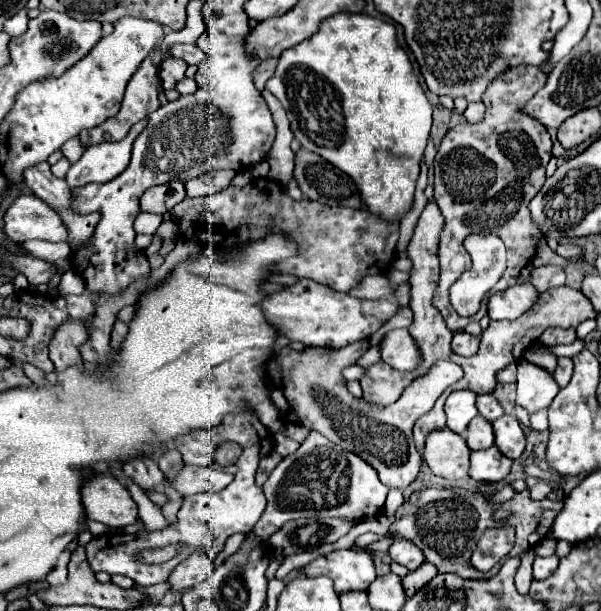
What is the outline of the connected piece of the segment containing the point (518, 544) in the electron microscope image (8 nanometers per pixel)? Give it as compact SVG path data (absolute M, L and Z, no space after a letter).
M523 490L505 502L505 506L513 512L509 524L515 528L517 536L514 547L506 558L520 556L531 548L529 540L543 540L545 534L549 534L549 528L561 510L561 502L563 500L535 502L531 500L529 490Z

